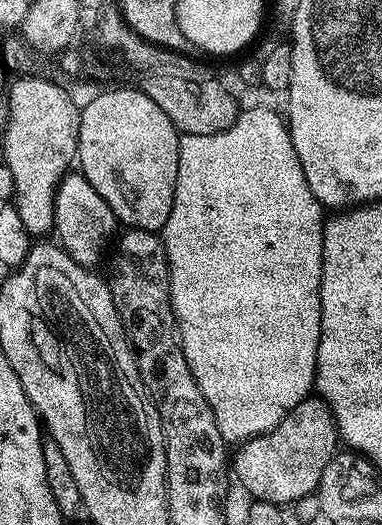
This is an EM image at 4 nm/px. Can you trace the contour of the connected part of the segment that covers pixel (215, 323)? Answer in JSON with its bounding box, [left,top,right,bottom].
[160,107,324,445]

